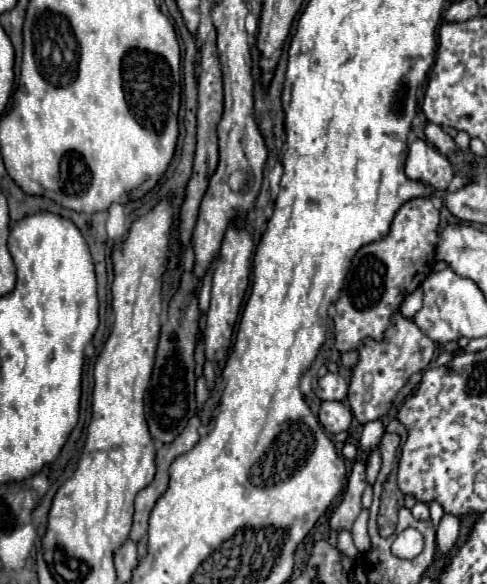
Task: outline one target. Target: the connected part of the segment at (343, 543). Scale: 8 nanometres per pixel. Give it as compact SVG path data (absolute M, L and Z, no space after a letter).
M346 530L340 532L340 536L338 536L338 548L340 548L340 552L342 552L344 556L356 560L358 550L356 550L356 546L354 546L354 542L352 542L352 534L350 534L350 532L346 532Z

